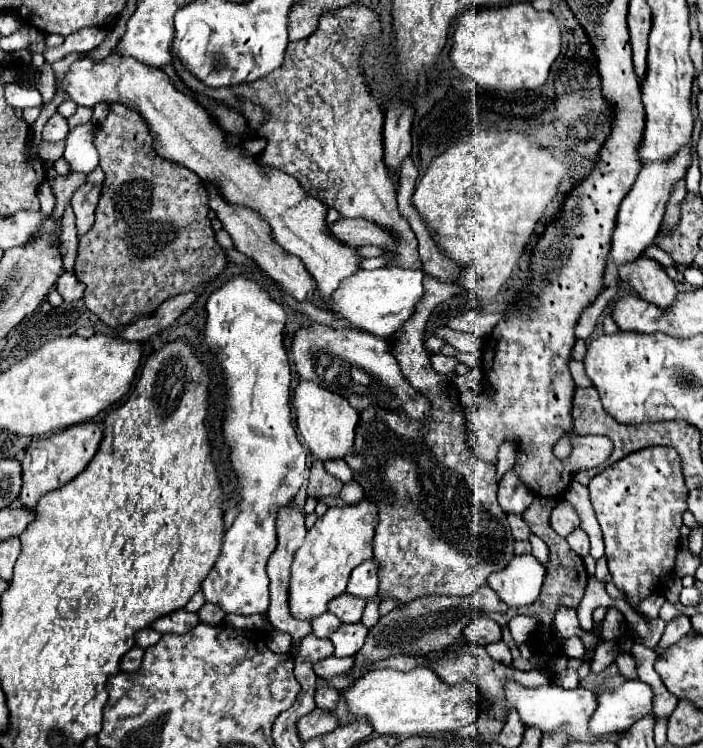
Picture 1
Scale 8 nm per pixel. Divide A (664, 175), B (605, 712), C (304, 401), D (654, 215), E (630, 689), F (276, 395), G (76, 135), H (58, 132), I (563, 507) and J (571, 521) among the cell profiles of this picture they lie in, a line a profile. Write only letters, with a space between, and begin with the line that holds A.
A D
B E
C
F
G
H
I J

